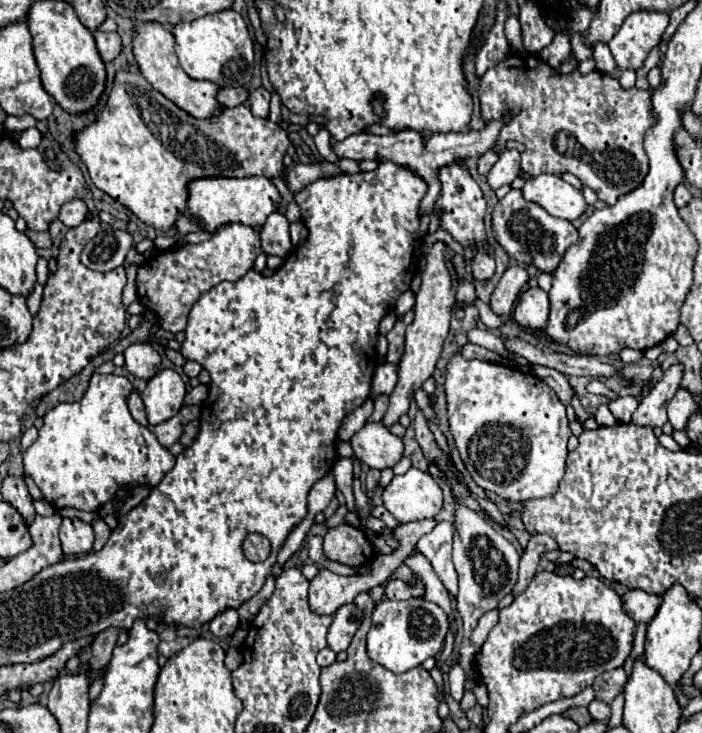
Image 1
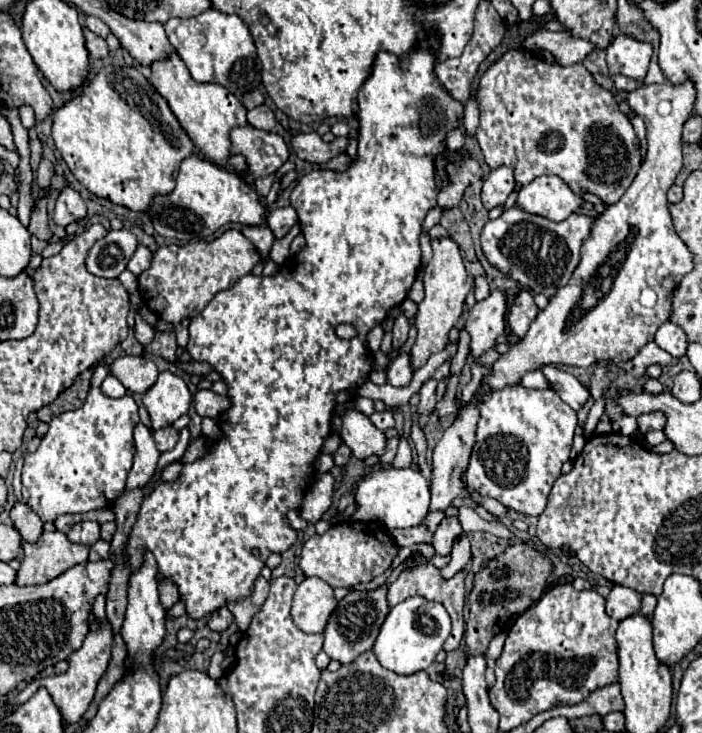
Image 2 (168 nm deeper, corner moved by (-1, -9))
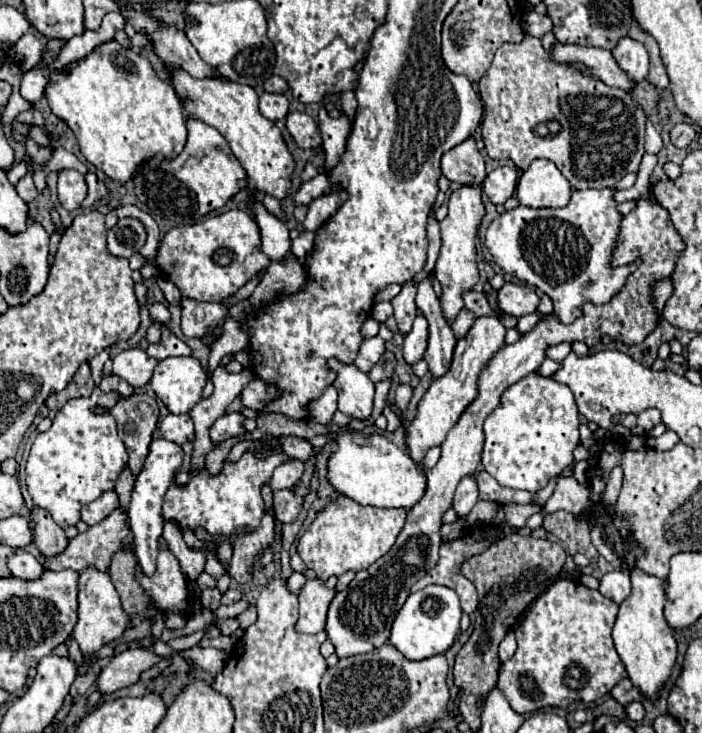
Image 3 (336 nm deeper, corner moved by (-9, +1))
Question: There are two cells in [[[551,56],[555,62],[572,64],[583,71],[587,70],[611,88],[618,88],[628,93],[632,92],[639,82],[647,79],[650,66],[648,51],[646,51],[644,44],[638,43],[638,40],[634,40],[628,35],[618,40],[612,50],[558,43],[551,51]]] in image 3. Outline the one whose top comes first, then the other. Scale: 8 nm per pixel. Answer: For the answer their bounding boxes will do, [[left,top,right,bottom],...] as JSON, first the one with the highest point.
[[611,35,650,82],[551,43,639,93]]

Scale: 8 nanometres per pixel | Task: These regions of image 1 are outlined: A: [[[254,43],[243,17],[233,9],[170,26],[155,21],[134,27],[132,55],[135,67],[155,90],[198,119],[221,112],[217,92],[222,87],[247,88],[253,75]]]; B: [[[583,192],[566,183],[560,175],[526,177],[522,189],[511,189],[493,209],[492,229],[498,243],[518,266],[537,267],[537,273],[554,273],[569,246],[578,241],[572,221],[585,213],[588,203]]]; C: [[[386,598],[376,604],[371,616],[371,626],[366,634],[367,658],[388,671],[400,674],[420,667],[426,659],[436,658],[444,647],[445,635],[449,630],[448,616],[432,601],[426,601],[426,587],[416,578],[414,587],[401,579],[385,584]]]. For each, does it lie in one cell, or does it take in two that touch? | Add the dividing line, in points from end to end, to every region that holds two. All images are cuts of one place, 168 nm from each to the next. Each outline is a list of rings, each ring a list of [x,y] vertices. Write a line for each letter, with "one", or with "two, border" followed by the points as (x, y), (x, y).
A: two, border (171, 28), (174, 51), (180, 66), (192, 78), (210, 80), (219, 87)
B: two, border (520, 189), (528, 200), (536, 202), (550, 214), (570, 222)
C: two, border (423, 597), (410, 596), (399, 600), (385, 598)

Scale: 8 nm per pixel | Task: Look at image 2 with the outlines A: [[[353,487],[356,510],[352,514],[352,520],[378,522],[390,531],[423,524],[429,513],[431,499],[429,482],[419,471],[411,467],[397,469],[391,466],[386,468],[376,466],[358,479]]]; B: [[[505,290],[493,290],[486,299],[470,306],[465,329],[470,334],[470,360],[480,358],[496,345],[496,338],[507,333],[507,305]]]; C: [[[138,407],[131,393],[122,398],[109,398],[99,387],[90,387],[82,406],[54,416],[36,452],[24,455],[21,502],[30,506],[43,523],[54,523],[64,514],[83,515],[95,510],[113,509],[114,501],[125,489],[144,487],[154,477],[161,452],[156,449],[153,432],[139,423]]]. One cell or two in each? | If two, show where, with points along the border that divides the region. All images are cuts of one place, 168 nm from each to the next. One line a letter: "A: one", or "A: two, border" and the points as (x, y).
A: one
B: one
C: two, border (139, 423), (132, 431), (134, 451), (125, 483), (127, 487)

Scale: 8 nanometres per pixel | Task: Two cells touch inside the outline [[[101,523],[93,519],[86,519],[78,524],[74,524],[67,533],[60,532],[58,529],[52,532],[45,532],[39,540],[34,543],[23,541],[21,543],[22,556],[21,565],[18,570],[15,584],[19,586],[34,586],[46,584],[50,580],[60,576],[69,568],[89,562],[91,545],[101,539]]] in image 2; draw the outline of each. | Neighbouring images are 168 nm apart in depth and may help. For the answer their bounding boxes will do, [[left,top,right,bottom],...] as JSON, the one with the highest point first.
[[67,519,101,545],[15,529,91,586]]

